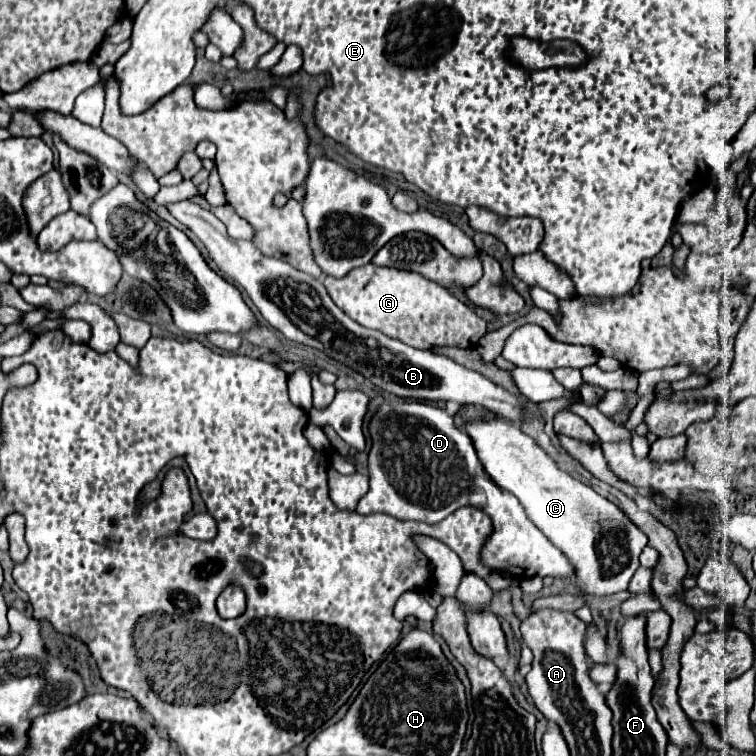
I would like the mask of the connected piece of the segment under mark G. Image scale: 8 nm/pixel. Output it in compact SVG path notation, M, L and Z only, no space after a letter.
M366 264L362 268L354 268L344 278L326 276L324 286L334 304L360 326L380 330L414 348L470 348L470 340L472 346L476 346L478 340L486 334L486 320L482 320L476 312L472 312L462 300L444 290L440 284L434 284L416 272Z

